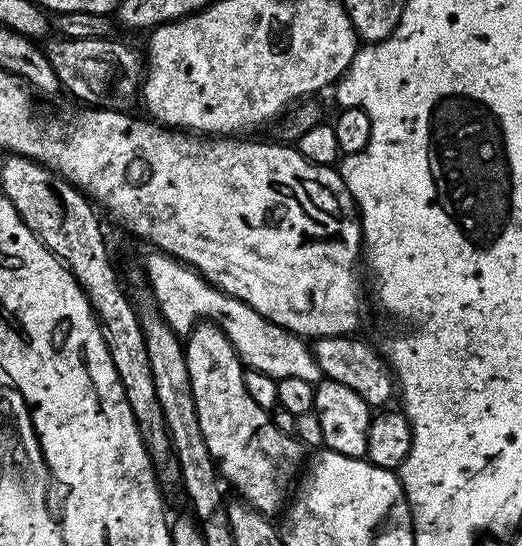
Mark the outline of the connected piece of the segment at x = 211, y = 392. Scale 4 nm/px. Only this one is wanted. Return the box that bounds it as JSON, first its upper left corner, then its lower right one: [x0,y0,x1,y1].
[184,323,303,513]

